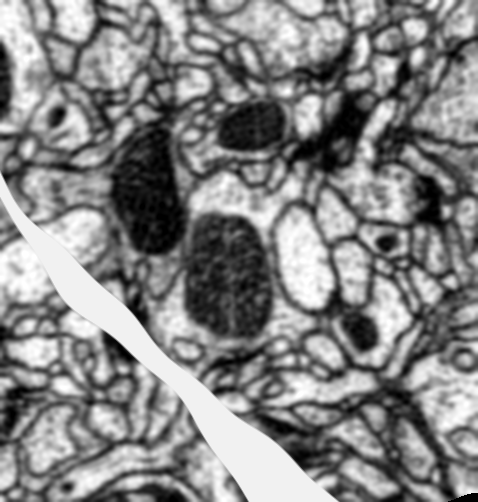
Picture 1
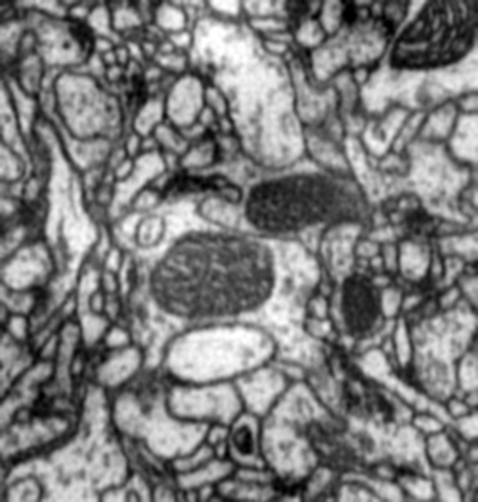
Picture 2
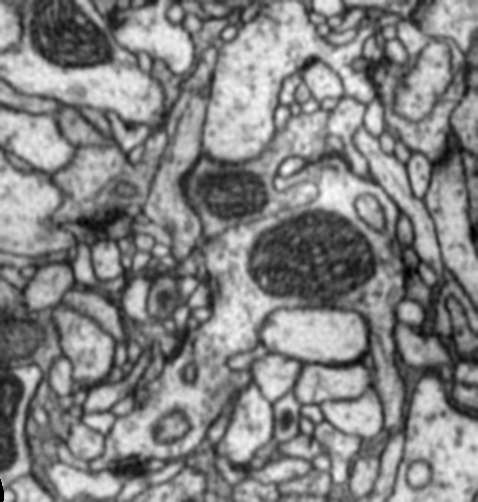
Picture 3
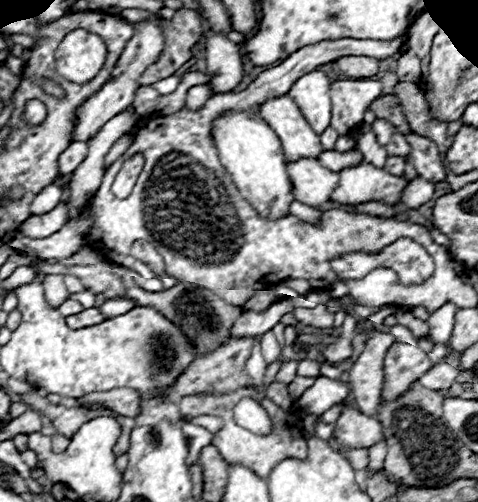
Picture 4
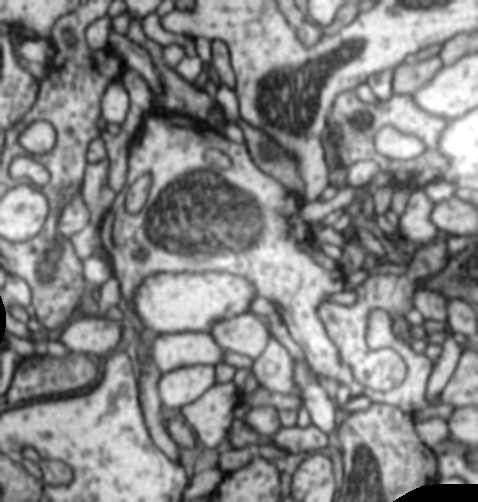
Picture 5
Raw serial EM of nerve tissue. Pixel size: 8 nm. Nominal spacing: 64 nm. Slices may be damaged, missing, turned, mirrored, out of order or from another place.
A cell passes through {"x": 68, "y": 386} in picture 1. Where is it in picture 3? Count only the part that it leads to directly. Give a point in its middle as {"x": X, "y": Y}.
{"x": 281, "y": 42}

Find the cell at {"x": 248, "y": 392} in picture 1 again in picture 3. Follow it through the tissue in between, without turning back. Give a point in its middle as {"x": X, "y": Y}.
{"x": 417, "y": 291}

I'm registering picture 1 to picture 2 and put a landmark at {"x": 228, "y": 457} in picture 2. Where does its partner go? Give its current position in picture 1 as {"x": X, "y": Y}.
{"x": 403, "y": 256}

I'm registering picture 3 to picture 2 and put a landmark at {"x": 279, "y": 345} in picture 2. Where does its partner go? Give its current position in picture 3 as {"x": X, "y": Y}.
{"x": 245, "y": 330}

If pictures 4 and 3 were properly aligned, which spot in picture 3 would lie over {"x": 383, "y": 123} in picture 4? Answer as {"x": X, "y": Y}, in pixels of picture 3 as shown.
{"x": 299, "y": 467}

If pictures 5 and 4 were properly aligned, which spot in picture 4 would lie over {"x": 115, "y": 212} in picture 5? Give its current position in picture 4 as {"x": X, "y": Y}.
{"x": 133, "y": 137}

